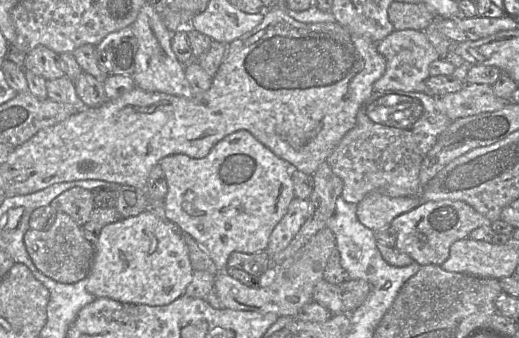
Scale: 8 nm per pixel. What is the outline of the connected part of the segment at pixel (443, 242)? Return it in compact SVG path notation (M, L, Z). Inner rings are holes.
M440 200L421 203L413 210L393 219L390 226L397 234L395 248L408 254L420 266L441 266L449 257L451 245L469 237L474 229L490 225L484 215L463 201Z

